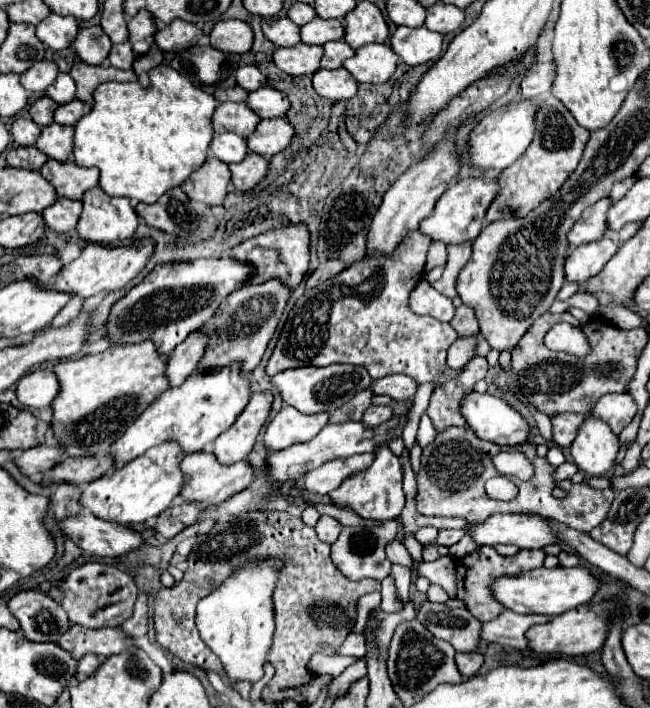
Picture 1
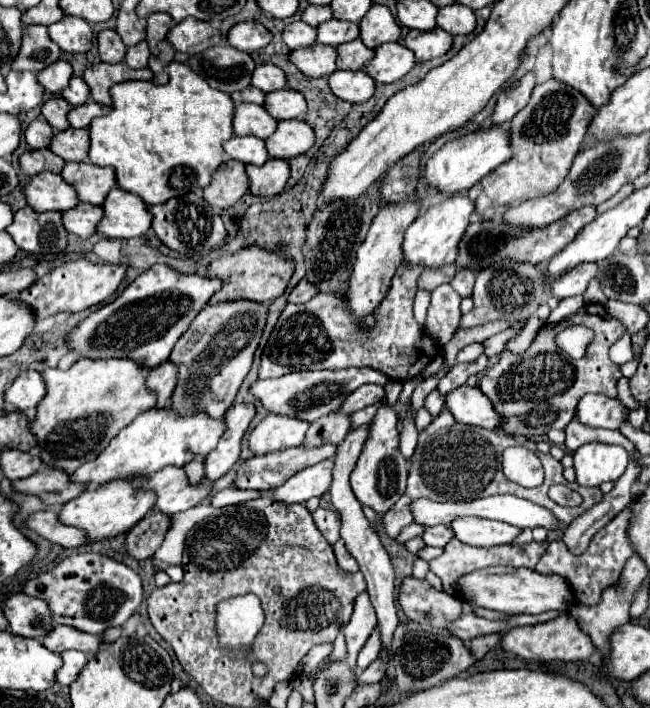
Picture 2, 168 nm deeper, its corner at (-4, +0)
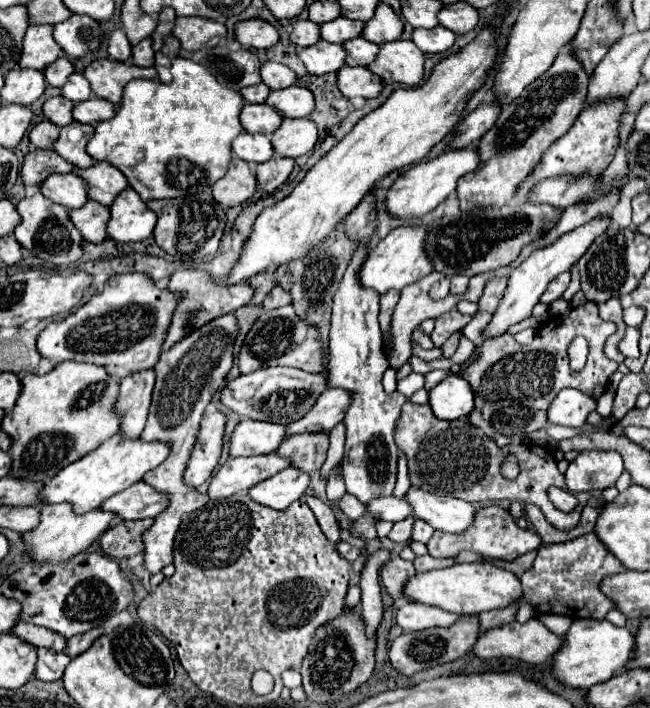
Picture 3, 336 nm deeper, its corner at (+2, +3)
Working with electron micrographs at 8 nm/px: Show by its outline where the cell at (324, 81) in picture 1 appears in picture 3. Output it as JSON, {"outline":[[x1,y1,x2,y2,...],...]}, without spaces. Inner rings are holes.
{"outline":[[344,65,338,71,338,89,348,99,352,99,352,97,374,99,382,93,384,81,378,75,374,75,368,67,348,67,348,65]]}

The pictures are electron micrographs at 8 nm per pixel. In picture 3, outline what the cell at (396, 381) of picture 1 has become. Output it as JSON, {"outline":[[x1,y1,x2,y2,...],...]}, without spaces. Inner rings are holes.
{"outline":[[328,389,320,399,316,401,316,407,304,415,304,419,298,419,296,423,288,425,288,435,284,439,296,435,296,433,316,433,316,431,330,431,334,425,338,425,344,419,344,413,348,409,350,395,344,389]]}

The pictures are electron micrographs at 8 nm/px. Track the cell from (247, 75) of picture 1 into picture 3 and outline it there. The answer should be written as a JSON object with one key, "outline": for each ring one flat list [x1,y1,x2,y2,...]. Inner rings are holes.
{"outline":[[266,61,260,69,260,75,262,75,262,81,270,89,286,89,286,87,298,83,296,73,292,69,288,69,286,65,276,63,276,61]]}

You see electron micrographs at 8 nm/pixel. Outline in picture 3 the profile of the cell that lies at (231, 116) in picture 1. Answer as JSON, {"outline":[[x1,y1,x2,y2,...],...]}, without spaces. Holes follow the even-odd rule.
{"outline":[[246,103,242,113,240,113,240,123,244,127,244,131,248,133,274,133,280,123,282,123,282,115,272,109,272,107,266,107,264,103,262,105,250,105]]}

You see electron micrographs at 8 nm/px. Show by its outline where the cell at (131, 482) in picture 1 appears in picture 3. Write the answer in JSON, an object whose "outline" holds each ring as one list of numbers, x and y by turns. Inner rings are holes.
{"outline":[[58,503,58,505,44,505,40,511,40,523,32,531,22,533,22,541,26,545,26,553,34,563,60,563,76,557,78,553,86,551,116,519,116,515,106,511,90,511,84,515,76,515,72,511,72,505]]}

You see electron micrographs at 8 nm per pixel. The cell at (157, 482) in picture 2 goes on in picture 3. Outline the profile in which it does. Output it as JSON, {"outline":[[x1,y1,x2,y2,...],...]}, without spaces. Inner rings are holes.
{"outline":[[140,481,128,487,128,491,122,491,120,495,114,495,112,499,102,503,102,511,112,511,120,519,146,519,156,517,164,507,168,505,168,497,164,493,154,491,148,483]]}

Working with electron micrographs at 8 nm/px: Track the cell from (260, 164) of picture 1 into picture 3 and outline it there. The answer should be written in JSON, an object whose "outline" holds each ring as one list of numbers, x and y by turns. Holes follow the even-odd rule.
{"outline":[[274,157,266,163,256,165,258,187,264,189,266,193,274,193,288,179,292,169,294,169,294,159,286,159,286,157]]}

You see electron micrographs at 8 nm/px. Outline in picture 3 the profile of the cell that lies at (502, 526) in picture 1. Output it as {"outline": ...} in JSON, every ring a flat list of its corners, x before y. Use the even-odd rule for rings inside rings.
{"outline":[[412,485,406,493,408,503,412,503,412,511,418,519,426,521,434,529,458,533,472,525,474,519,474,505,448,497,448,495,434,495,416,485]]}

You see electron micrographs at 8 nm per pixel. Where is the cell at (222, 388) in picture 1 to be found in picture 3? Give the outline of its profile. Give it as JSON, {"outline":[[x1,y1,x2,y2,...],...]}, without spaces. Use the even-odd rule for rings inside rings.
{"outline":[[114,435,112,439,104,441,96,451,66,465,50,481,46,481,40,489,40,501,42,505,70,503,78,515,88,513,92,509,98,509,104,503,104,499,110,499,112,495,140,481,144,473,158,467,168,457,168,453,170,447,166,443,146,443,140,439,120,441,120,435]]}

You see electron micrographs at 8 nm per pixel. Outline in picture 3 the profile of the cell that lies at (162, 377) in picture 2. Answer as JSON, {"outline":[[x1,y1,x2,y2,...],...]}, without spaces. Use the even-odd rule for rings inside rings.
{"outline":[[138,371,120,379,120,391,116,399,116,413,120,413,120,435,124,439,140,437,154,389,154,371]]}

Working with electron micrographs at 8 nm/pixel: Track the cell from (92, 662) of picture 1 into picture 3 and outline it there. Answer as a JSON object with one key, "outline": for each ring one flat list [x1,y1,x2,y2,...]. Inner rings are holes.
{"outline":[[40,647,34,677,40,681,58,681,62,679,68,663,70,663,70,657,66,653,56,653,52,649]]}

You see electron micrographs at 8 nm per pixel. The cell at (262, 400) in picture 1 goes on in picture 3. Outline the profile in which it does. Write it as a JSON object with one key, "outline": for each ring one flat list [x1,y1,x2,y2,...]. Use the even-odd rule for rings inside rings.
{"outline":[[220,411,204,415,200,421,200,435,196,435,196,447,192,447,192,455,184,471,184,483,190,487,202,485,212,475,222,451,224,425,226,417]]}

